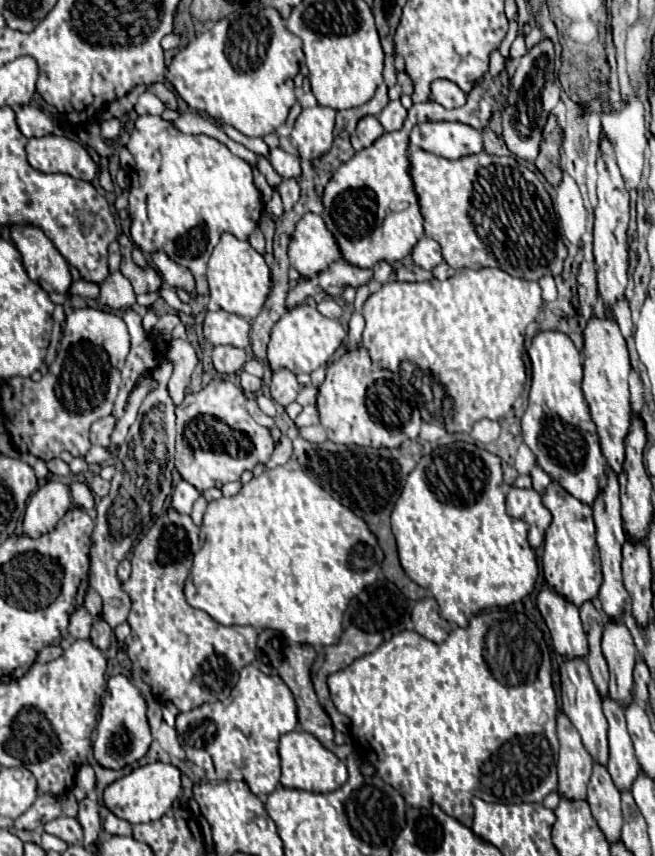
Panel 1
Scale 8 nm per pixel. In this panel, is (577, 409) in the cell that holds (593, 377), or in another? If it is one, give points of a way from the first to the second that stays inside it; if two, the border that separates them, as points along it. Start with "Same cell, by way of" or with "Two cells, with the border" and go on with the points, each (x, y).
Two cells, with the border (581, 352), (583, 366), (582, 389), (585, 402), (588, 402), (589, 405), (592, 421), (596, 424), (600, 447), (606, 460), (608, 471)

